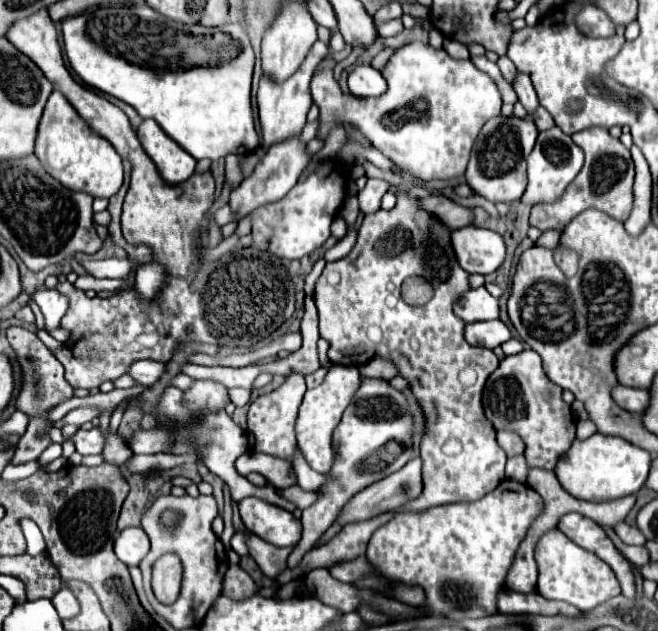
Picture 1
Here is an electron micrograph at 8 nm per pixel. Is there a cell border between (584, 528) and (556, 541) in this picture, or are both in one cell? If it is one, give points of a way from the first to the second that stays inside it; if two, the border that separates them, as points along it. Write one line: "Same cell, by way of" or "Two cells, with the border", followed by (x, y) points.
Two cells, with the border (558, 527), (559, 530), (562, 530), (567, 535), (567, 538), (576, 542), (577, 546), (581, 546), (581, 548), (596, 554)

